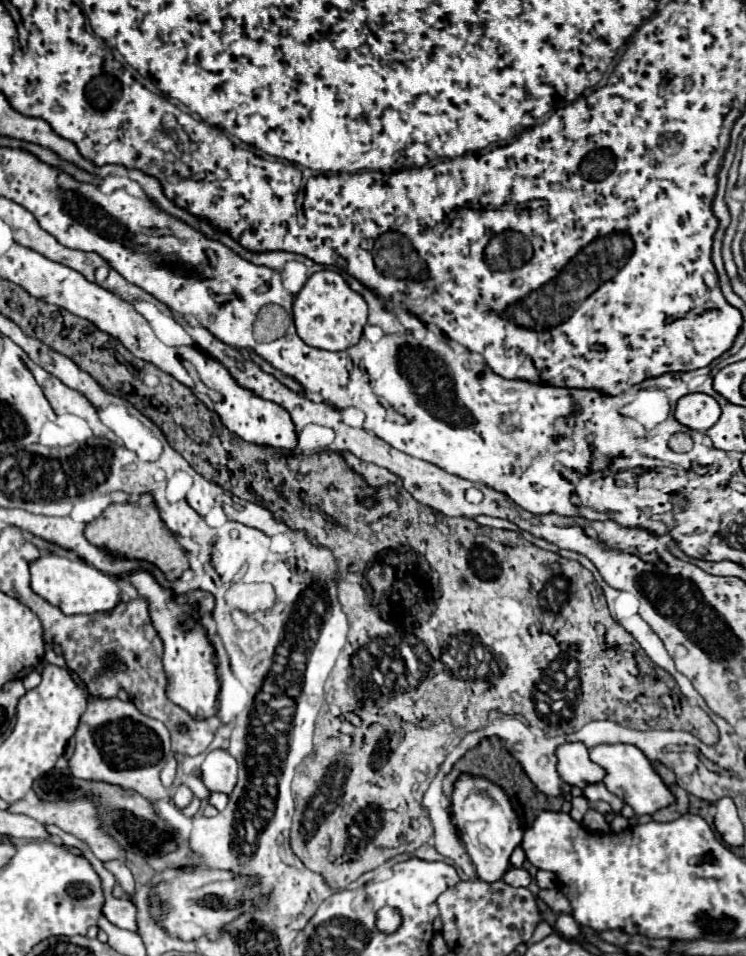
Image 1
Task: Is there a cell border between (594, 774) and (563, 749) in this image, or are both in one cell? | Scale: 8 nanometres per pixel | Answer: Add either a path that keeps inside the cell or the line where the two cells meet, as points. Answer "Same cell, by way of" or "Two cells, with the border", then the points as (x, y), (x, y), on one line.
Same cell, by way of (577, 766)

